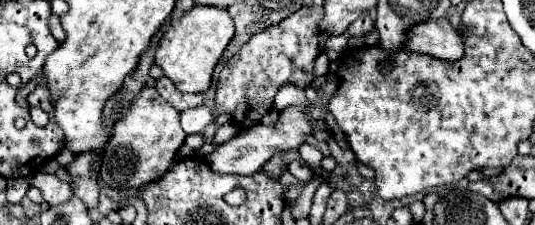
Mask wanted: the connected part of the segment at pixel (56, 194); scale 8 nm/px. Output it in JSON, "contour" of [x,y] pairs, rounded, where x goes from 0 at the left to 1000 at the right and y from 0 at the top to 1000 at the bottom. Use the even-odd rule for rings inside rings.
{"contour":[[[65,764],[54,782],[54,818],[58,827],[69,827],[80,862],[80,889],[92,907],[92,916],[103,916],[103,907],[114,907],[121,898],[136,844],[125,809],[110,800],[103,773],[80,773],[80,764]]]}

